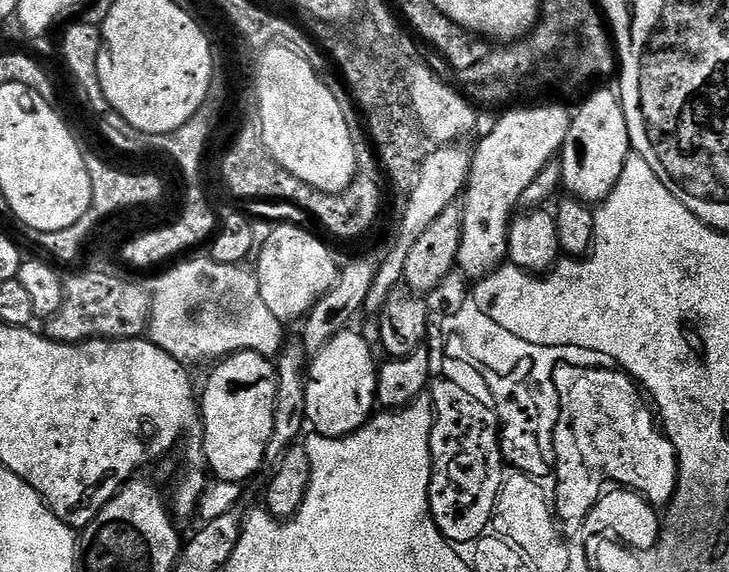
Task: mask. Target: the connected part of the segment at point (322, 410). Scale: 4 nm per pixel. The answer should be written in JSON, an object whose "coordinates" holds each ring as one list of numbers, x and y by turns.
{"coordinates":[[345,330,331,336,320,351,311,357,306,368,305,408,304,414,307,423,313,424,315,431,322,436,345,436,356,432,368,423,377,407,376,402,376,373,378,371,378,360,372,357,372,348,353,330]]}

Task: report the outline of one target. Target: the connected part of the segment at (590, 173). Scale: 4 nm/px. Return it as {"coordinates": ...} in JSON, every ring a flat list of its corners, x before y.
{"coordinates":[[600,86,588,96,588,101,572,112,572,121,570,122,570,130,566,134,566,142,560,148,558,157,562,166,562,178,560,179,563,191,569,197,583,200,589,206,599,205,601,200,607,200,618,178,622,176,622,170,627,165,632,152,632,143,630,142,630,134,626,126,626,114,624,107,620,105,619,95,615,91,612,92,608,86]]}

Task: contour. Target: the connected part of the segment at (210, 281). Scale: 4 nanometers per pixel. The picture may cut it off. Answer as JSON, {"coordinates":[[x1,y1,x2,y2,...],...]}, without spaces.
{"coordinates":[[202,256,184,262,158,277,156,285,150,288,147,339,183,364,210,357,218,360,239,351,252,351,269,358,277,357,285,343,285,325,267,309,255,273,246,269,247,267,235,264,216,263,211,257]]}

